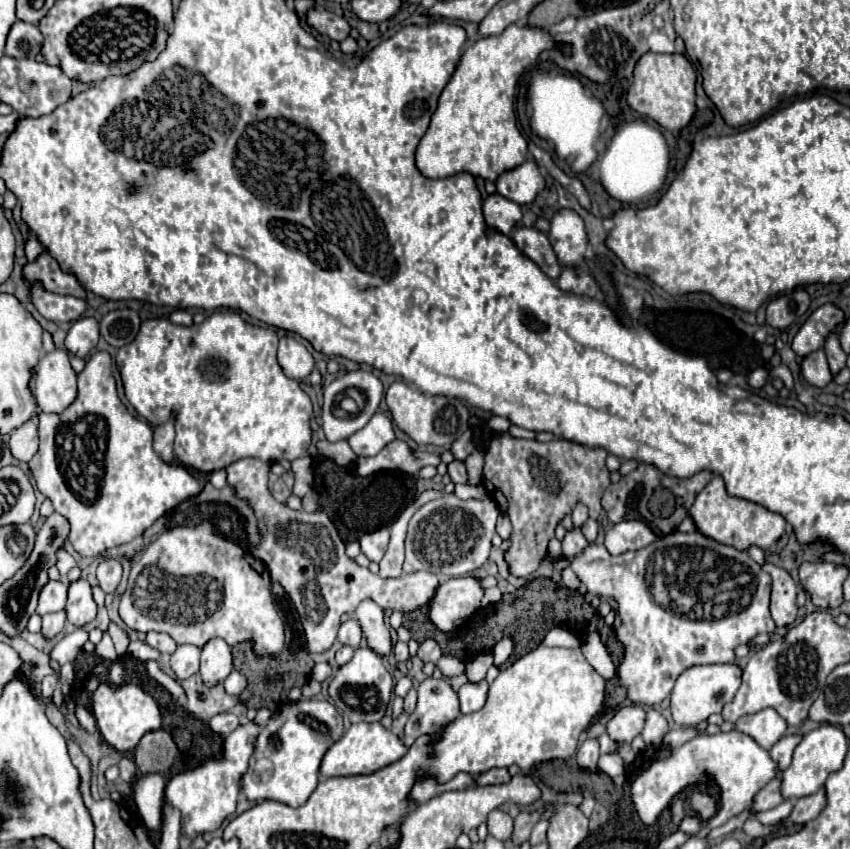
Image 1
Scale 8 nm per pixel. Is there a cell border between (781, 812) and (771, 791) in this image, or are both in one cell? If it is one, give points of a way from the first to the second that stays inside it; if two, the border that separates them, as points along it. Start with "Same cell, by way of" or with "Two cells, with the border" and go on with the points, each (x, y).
Two cells, with the border (756, 815), (763, 814), (764, 811), (774, 809), (774, 807), (780, 805), (780, 803), (782, 803), (783, 800)

